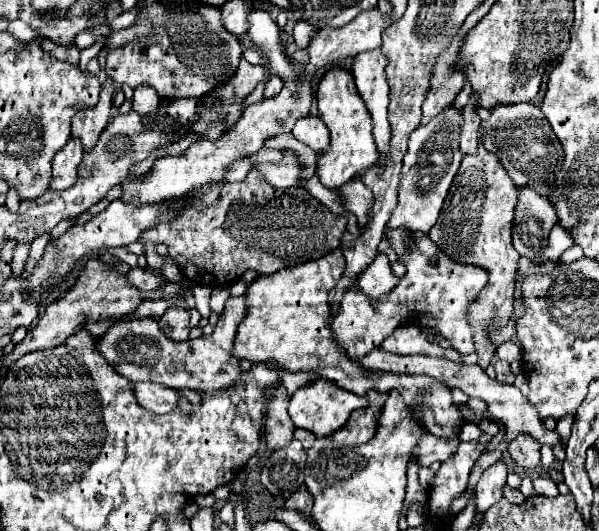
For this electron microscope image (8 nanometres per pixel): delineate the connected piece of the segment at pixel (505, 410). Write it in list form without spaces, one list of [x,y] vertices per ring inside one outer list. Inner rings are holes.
[[[384,349],[370,351],[370,355],[358,359],[358,365],[362,369],[370,371],[370,373],[374,373],[374,371],[390,371],[390,373],[412,373],[412,375],[414,373],[422,373],[422,375],[430,375],[430,377],[438,379],[440,383],[444,383],[450,389],[458,387],[460,391],[468,393],[470,397],[484,399],[488,403],[488,413],[506,427],[506,435],[504,435],[504,439],[502,439],[500,444],[482,455],[478,463],[474,465],[474,469],[470,473],[470,481],[468,481],[466,493],[452,501],[450,507],[452,507],[452,513],[456,513],[456,515],[466,509],[466,505],[468,505],[468,501],[472,497],[472,491],[476,489],[476,483],[480,481],[482,473],[503,456],[503,453],[508,449],[508,443],[512,439],[516,439],[518,435],[532,435],[542,445],[560,445],[562,443],[562,437],[556,431],[544,427],[544,423],[538,417],[538,411],[534,409],[534,405],[514,385],[502,385],[498,381],[490,381],[488,375],[478,365],[464,365],[464,363],[454,363],[454,361],[448,361],[448,359],[436,359],[436,357],[426,357],[426,355],[408,355],[408,357],[406,355],[394,355],[394,353],[388,353]]]

